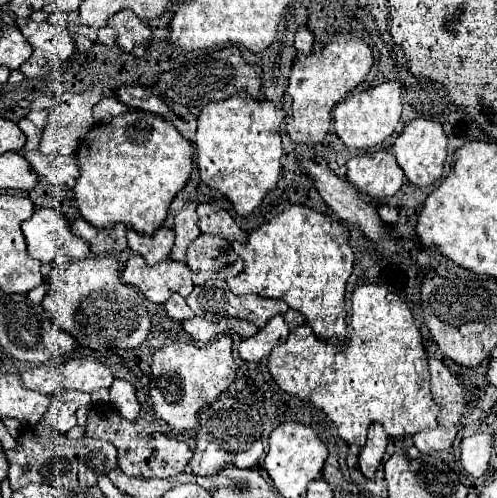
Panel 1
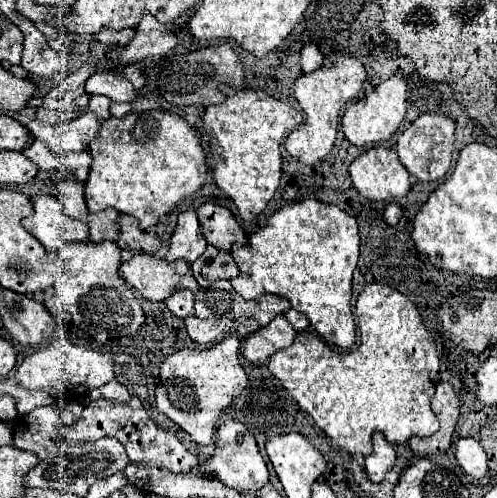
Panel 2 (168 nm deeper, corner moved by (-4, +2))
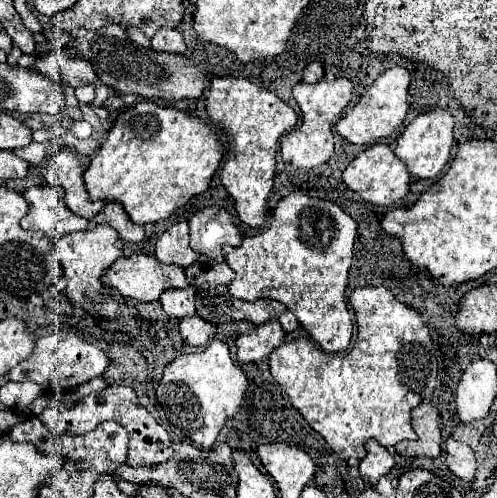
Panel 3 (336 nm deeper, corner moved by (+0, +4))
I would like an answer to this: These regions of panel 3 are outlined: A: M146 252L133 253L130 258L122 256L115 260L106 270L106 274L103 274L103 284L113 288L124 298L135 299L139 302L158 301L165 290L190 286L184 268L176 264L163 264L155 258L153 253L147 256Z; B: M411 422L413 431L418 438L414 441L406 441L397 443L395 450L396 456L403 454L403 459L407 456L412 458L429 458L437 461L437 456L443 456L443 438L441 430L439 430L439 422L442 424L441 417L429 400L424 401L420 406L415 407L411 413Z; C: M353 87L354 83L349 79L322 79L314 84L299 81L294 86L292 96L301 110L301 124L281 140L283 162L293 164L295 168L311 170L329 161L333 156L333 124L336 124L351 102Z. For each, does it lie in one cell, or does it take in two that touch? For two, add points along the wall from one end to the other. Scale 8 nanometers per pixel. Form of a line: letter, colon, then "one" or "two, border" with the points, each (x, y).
A: one
B: one
C: one

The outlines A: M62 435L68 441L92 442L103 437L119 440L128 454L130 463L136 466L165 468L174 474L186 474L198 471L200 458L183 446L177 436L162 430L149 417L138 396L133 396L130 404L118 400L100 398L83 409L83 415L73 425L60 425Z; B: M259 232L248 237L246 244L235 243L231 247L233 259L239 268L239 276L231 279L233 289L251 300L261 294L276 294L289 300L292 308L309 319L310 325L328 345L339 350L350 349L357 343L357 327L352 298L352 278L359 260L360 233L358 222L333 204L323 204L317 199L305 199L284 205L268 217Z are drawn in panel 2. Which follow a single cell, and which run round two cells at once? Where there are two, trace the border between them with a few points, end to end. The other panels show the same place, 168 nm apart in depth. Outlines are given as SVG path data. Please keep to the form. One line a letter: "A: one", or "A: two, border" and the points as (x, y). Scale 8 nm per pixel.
A: one
B: one

